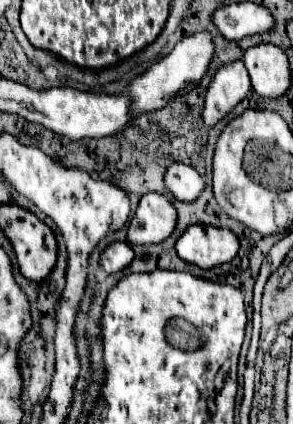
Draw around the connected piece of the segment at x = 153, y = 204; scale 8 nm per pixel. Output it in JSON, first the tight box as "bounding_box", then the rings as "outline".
{"bounding_box":[129,193,177,243],"outline":[[[145,193],[129,227],[129,243],[161,243],[177,223],[177,209],[163,193]]]}

